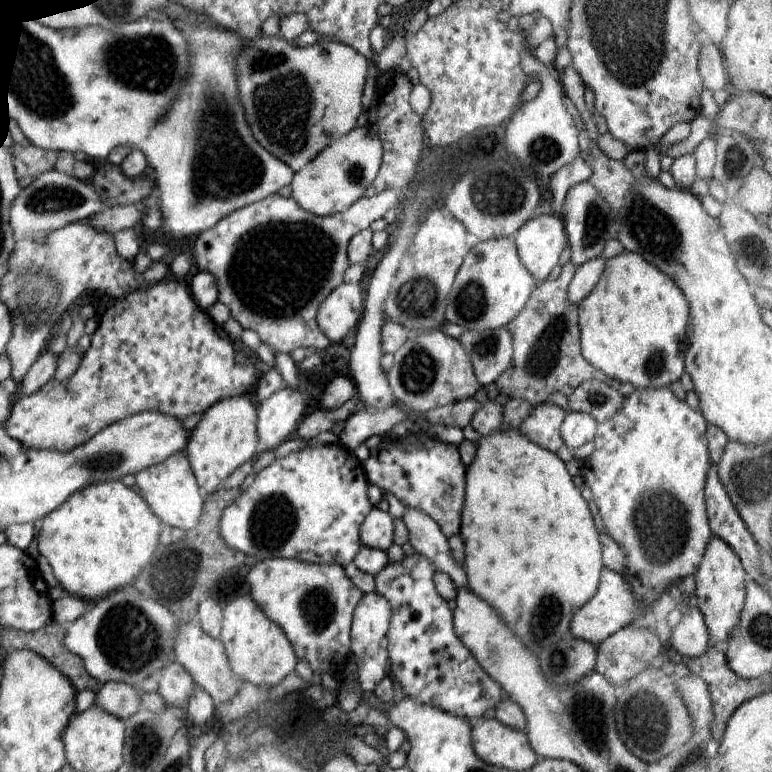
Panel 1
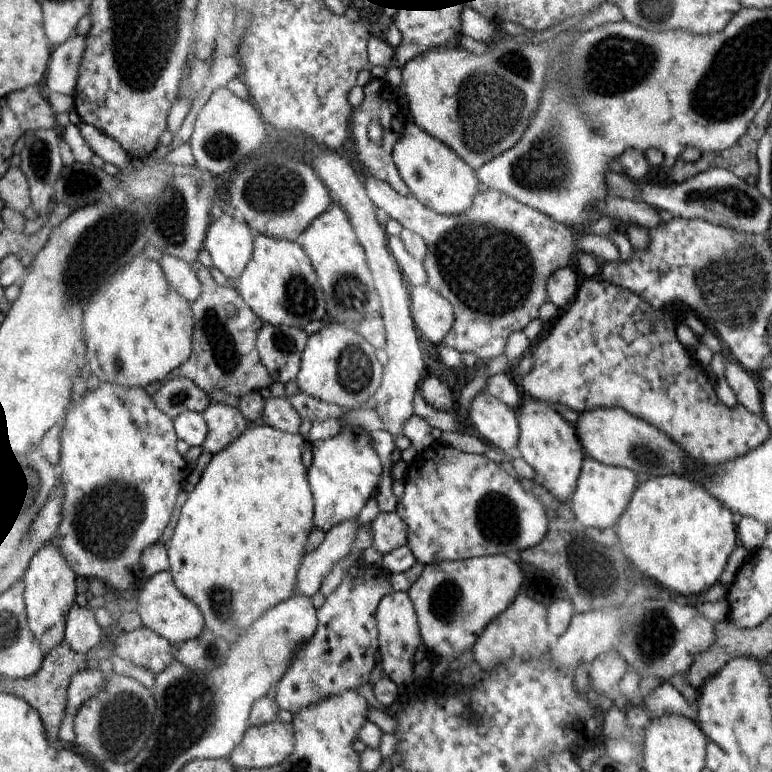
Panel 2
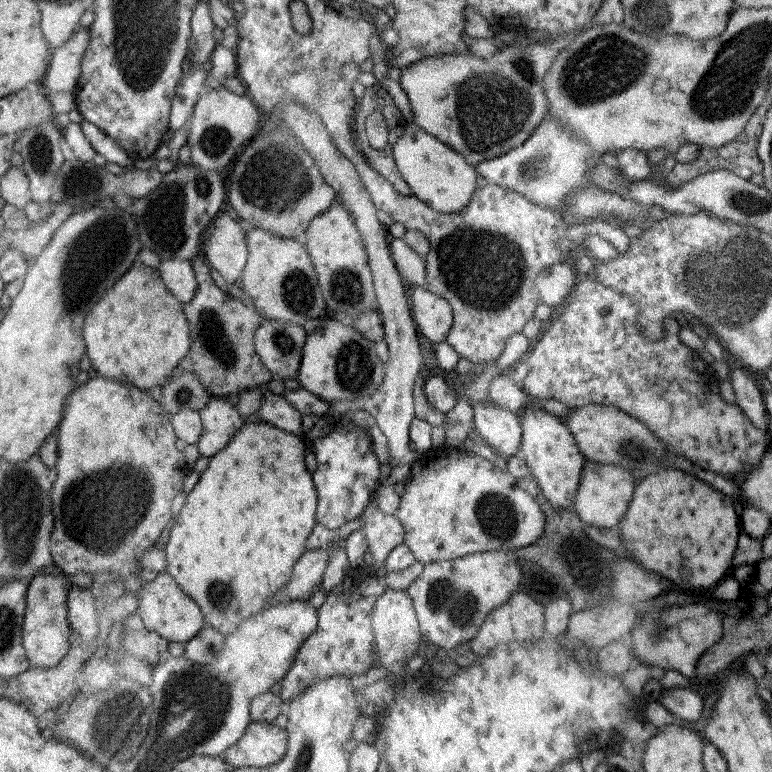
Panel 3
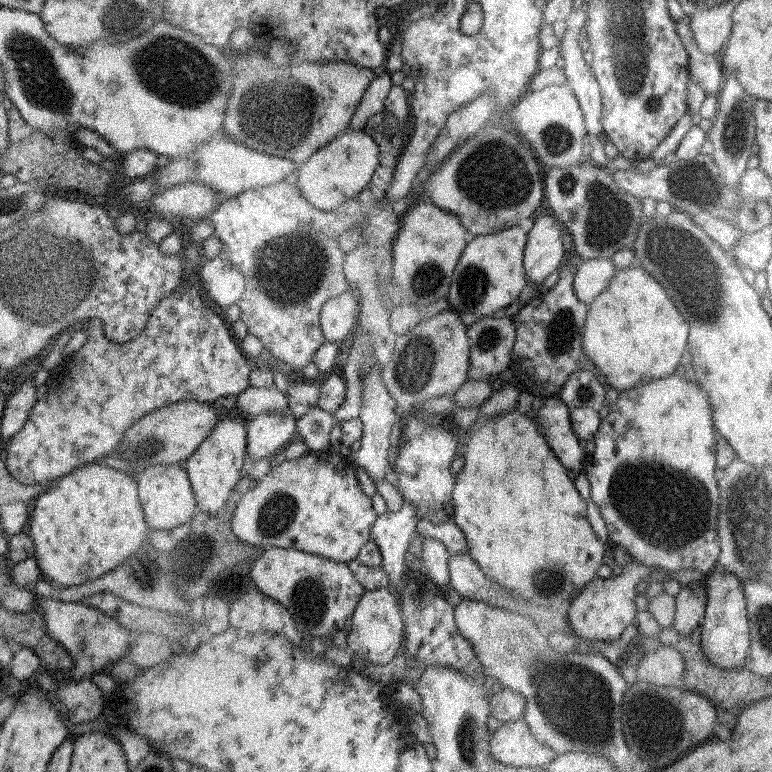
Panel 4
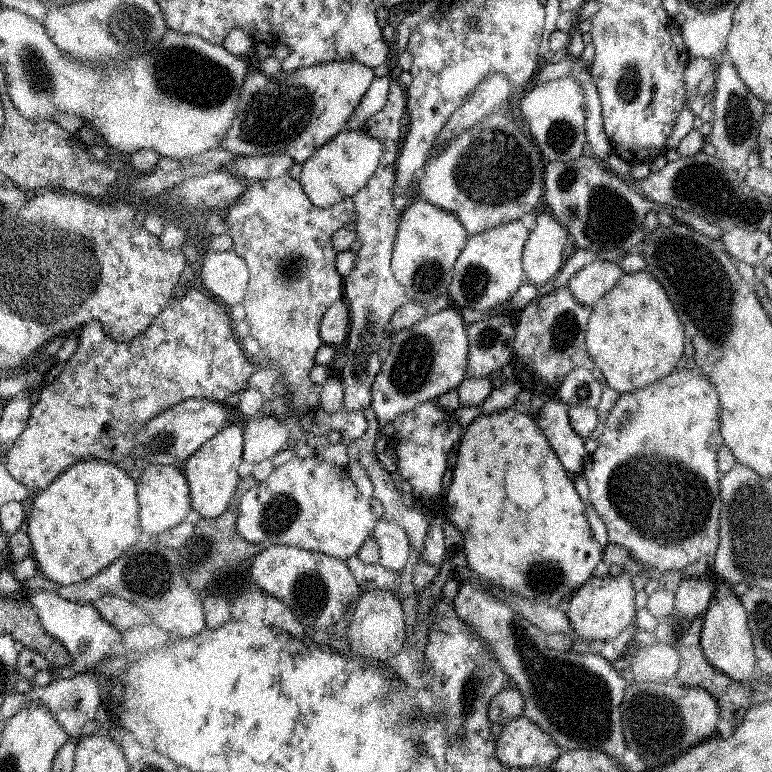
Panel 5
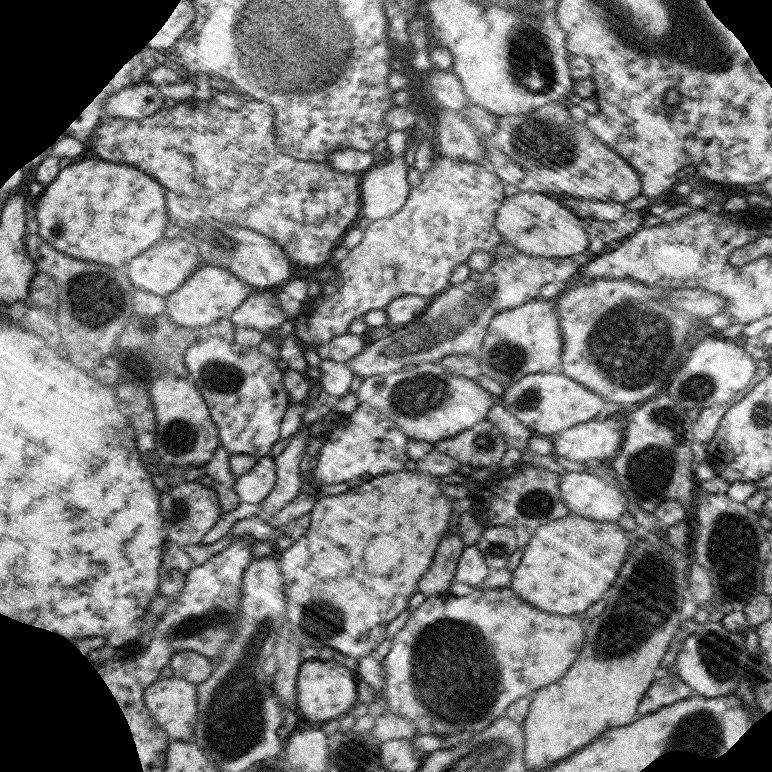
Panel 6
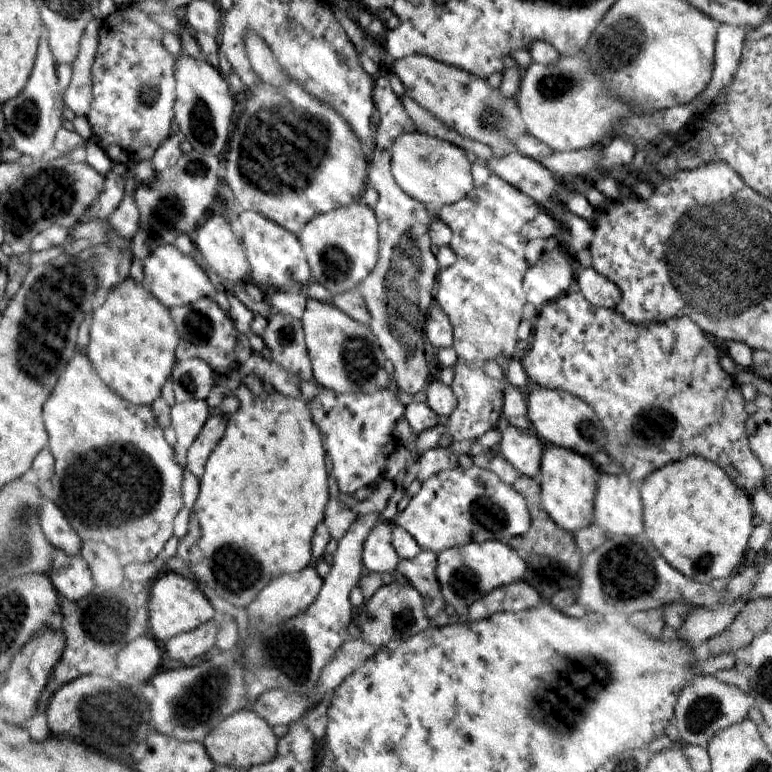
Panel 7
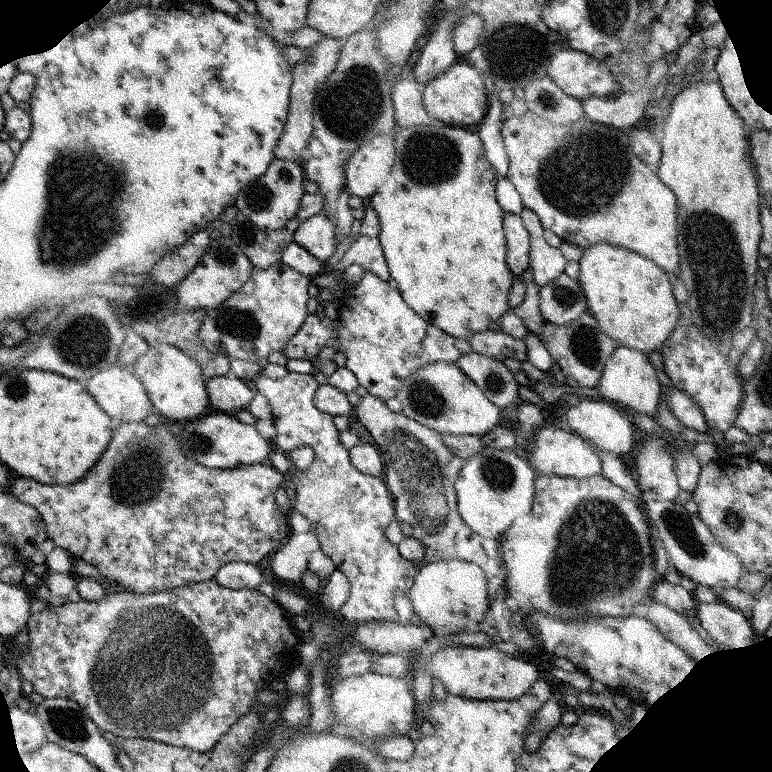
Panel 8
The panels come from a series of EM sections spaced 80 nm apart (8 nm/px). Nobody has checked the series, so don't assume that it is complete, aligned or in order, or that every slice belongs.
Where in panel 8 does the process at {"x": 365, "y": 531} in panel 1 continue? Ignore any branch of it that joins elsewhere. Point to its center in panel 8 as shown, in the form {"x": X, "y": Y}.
{"x": 316, "y": 235}

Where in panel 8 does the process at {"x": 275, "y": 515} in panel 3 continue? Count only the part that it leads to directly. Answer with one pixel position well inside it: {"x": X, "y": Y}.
{"x": 439, "y": 218}

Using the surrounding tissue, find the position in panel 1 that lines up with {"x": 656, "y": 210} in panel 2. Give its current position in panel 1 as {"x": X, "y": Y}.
{"x": 115, "y": 210}

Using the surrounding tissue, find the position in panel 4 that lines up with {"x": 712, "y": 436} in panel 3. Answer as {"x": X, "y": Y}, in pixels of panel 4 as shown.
{"x": 59, "y": 436}

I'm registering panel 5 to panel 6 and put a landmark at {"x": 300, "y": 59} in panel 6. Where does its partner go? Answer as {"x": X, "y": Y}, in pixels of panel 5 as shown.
{"x": 68, "y": 269}

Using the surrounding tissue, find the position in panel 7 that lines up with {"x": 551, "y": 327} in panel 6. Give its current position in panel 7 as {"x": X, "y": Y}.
{"x": 340, "y": 216}

